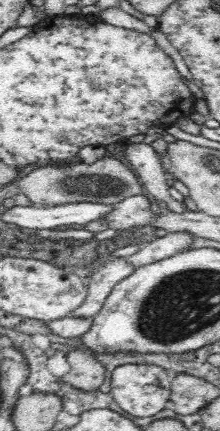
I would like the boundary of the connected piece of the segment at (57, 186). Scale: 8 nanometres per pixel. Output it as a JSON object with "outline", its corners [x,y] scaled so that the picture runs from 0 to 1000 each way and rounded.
{"outline":[[[468,364],[418,381],[327,374],[291,385],[214,383],[159,390],[82,415],[77,432],[155,476],[250,478],[291,471],[464,471],[514,478],[591,455],[645,448],[650,432],[618,413],[618,401],[559,376],[509,364]]]}

